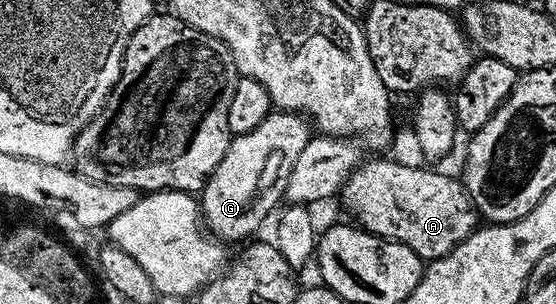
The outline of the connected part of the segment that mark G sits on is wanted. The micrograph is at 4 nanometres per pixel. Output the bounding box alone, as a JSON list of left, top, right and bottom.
[199,109,310,241]

